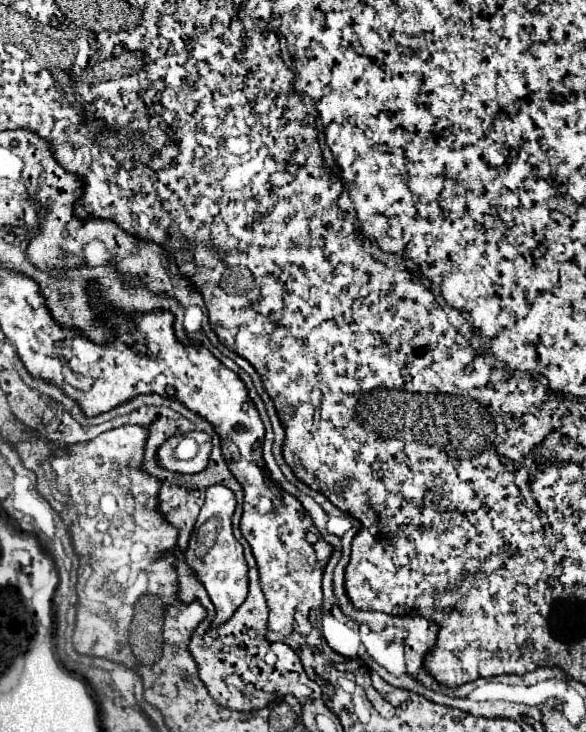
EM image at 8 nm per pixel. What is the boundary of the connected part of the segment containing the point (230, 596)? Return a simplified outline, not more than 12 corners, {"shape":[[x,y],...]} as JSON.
{"shape":[[200,526],[184,560],[222,626],[248,596],[248,568],[228,526]]}

